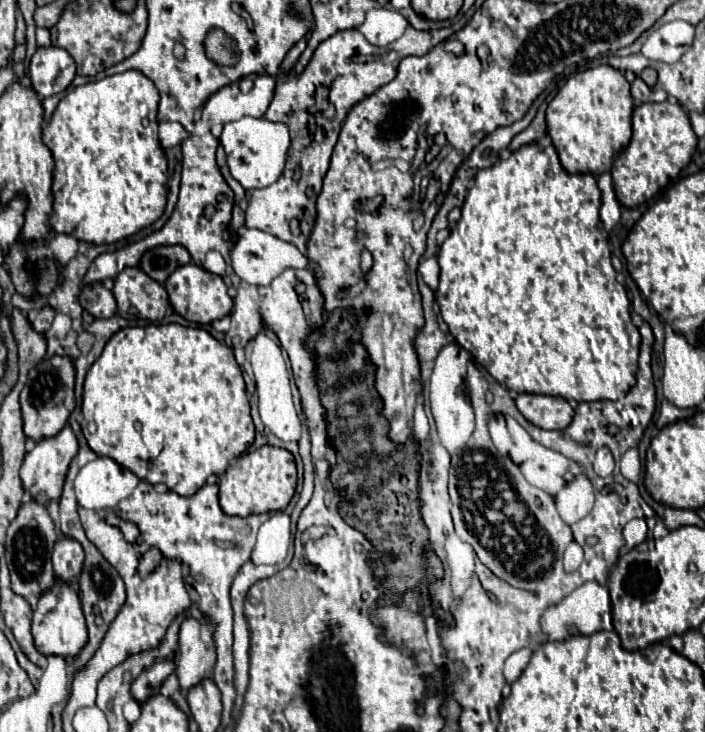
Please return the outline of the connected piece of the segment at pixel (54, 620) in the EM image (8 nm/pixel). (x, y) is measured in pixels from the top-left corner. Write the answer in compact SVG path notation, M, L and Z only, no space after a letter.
M54 583L54 587L38 599L32 619L32 635L36 649L46 657L48 655L60 655L64 659L76 657L84 649L84 643L88 643L88 631L80 607L80 597L76 595L72 585Z

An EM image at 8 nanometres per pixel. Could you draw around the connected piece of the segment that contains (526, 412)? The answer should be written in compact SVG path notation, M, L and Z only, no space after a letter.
M522 393L516 397L518 411L540 429L564 429L574 419L574 409L566 399Z

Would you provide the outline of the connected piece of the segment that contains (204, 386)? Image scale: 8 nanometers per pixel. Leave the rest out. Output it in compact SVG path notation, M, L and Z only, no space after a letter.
M178 323L126 327L112 335L86 375L80 425L96 455L116 459L142 481L162 483L184 497L194 495L210 475L226 471L228 463L254 443L250 403L232 349L216 341L206 329Z

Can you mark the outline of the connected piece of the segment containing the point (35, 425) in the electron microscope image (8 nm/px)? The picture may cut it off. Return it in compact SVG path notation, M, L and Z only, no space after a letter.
M50 357L40 361L28 373L28 381L20 393L20 409L24 421L24 435L32 441L50 439L58 435L66 425L70 411L76 407L74 401L74 367L68 357Z

